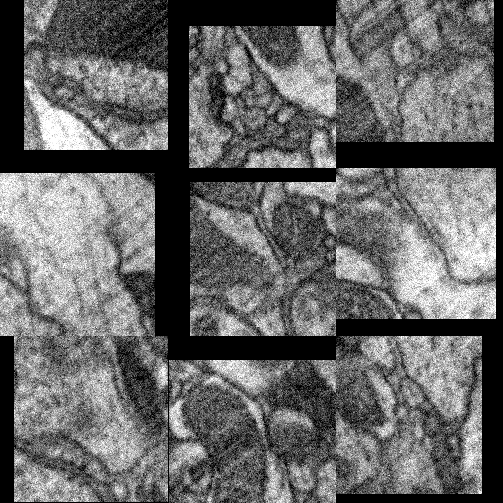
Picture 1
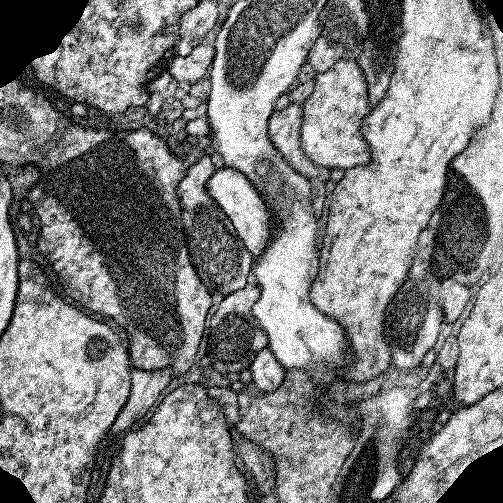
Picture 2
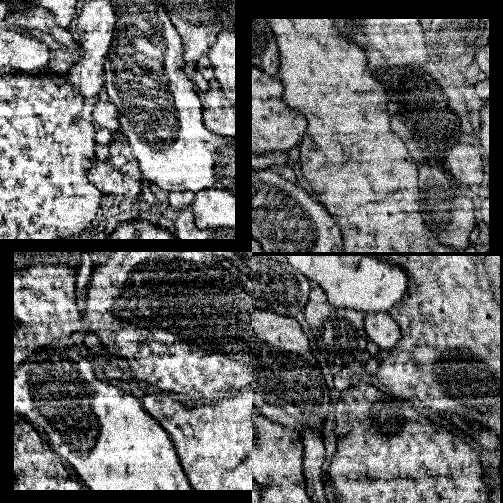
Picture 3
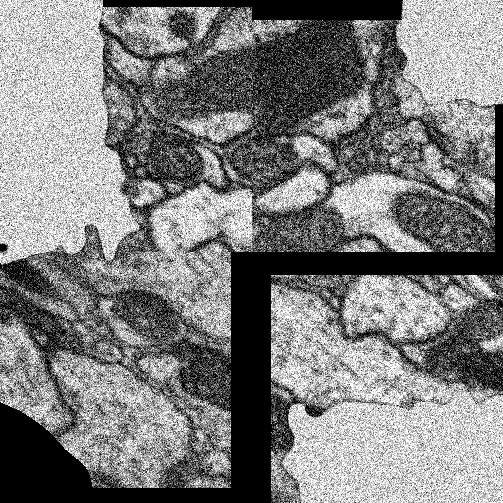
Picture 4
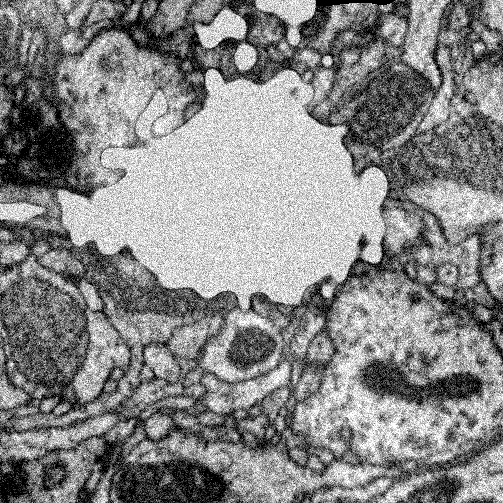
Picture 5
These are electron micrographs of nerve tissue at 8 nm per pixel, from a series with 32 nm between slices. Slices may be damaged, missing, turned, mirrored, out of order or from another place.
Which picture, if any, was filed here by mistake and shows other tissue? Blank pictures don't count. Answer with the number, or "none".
5

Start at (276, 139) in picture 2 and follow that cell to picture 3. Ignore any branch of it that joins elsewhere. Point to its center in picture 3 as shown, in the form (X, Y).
(221, 117)

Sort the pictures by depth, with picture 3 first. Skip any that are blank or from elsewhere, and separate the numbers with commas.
3, 4, 1, 2

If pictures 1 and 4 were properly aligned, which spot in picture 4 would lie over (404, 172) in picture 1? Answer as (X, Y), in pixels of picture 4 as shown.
(323, 310)

